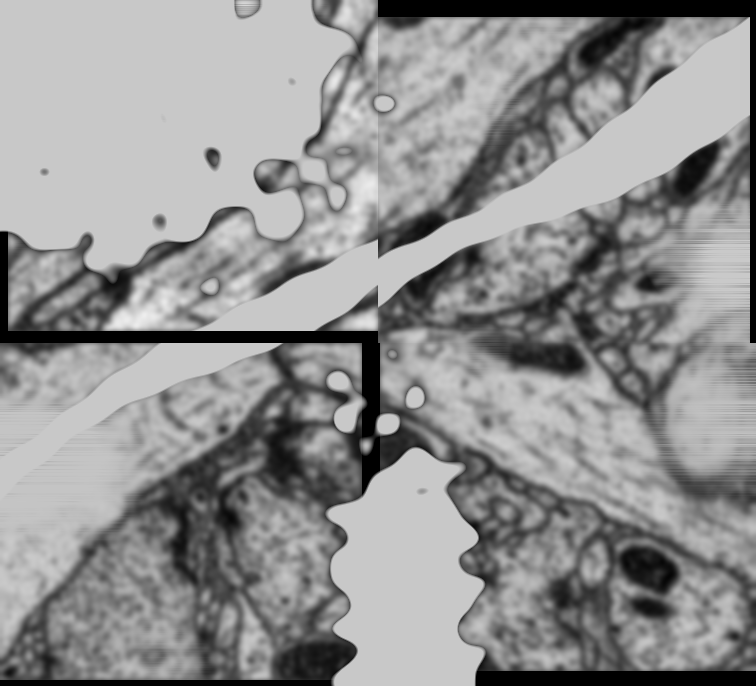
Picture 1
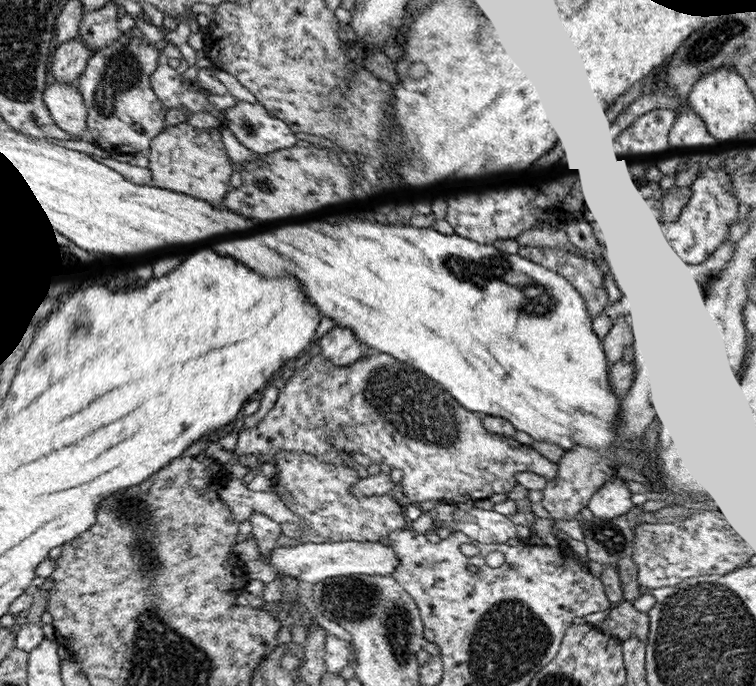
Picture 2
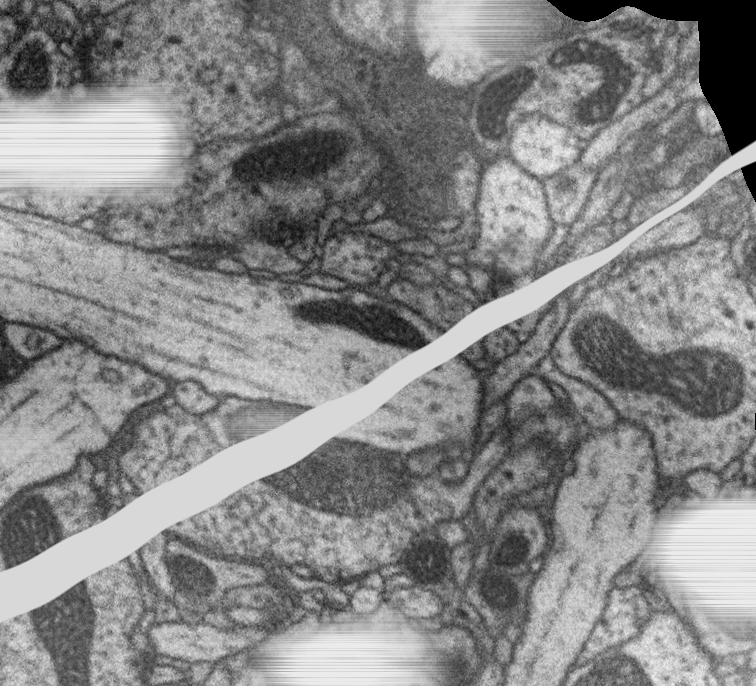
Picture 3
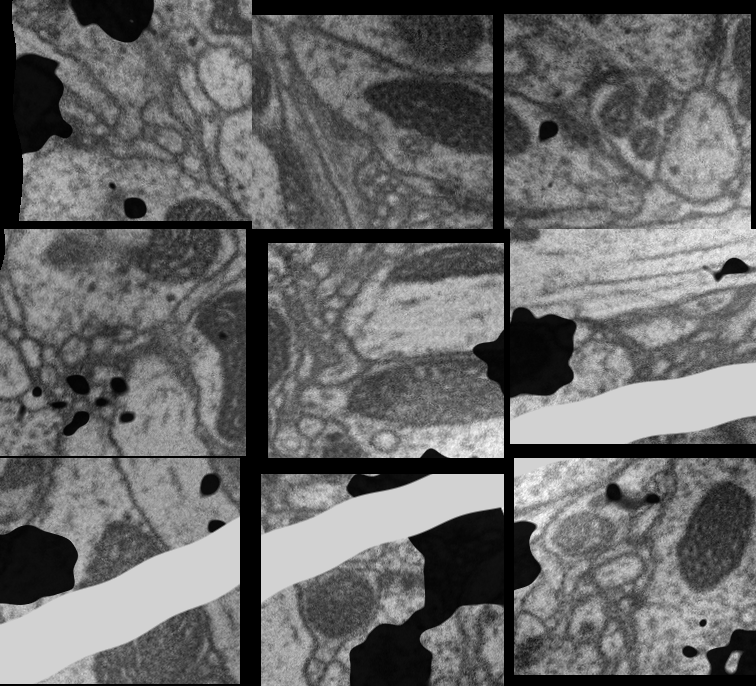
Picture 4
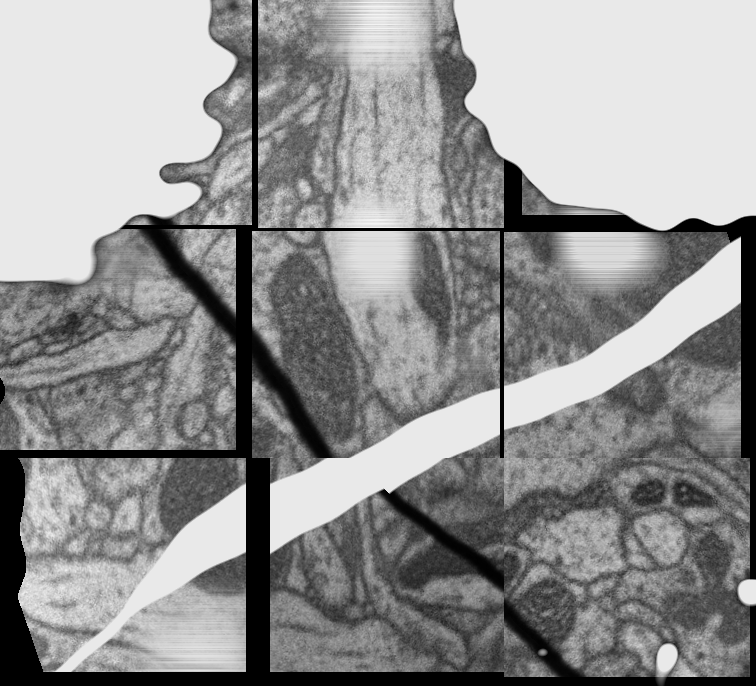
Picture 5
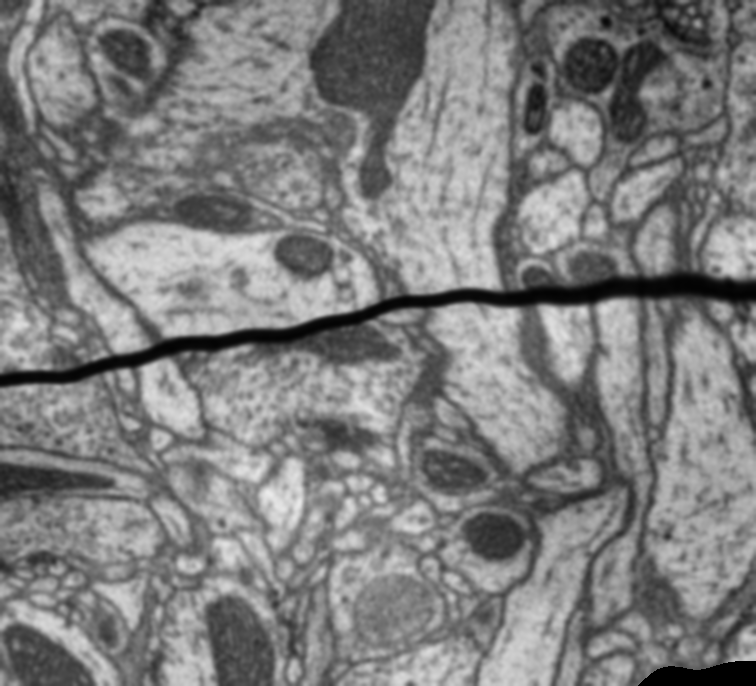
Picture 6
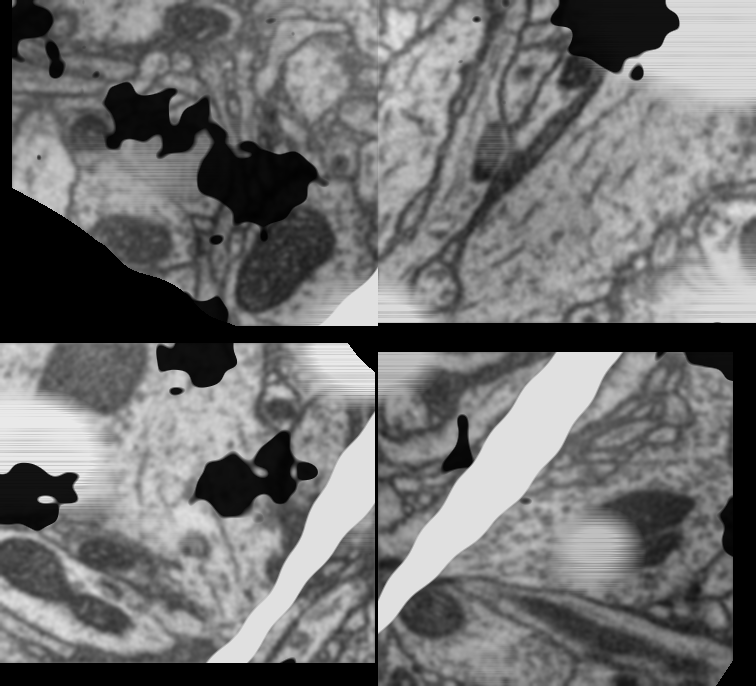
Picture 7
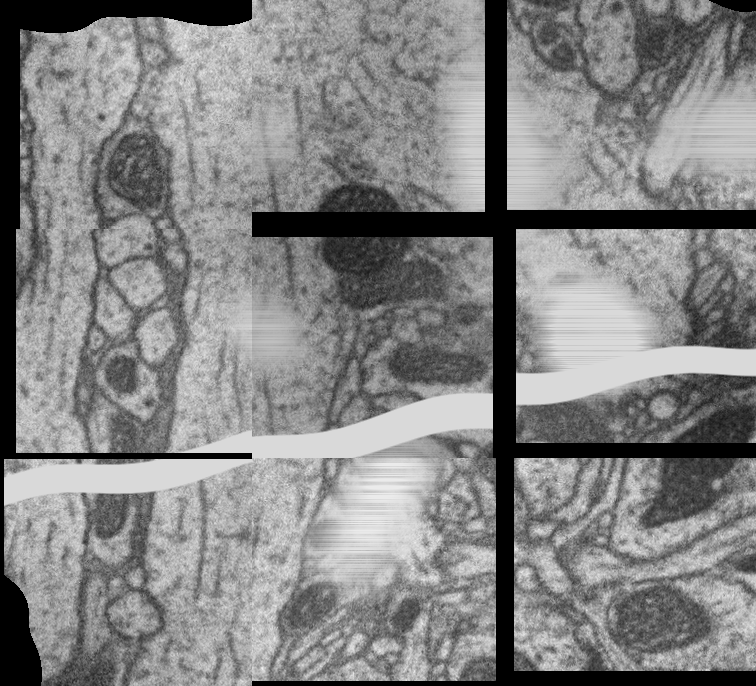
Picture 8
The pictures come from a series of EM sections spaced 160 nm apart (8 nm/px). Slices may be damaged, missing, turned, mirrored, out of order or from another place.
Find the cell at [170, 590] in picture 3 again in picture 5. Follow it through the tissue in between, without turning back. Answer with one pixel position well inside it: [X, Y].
[237, 165]

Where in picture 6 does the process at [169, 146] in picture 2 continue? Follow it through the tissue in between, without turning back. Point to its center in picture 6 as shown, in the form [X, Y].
[59, 86]

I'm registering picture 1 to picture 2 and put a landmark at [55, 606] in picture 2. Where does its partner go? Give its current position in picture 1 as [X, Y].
[48, 669]

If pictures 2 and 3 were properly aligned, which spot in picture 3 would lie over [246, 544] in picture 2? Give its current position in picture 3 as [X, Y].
[153, 621]

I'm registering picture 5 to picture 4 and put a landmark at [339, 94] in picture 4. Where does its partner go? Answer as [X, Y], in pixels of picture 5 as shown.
[627, 404]

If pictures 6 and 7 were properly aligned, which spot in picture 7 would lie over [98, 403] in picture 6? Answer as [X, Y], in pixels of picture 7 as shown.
[521, 523]

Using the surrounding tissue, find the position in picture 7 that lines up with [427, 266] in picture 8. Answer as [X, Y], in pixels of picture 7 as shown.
[93, 504]

